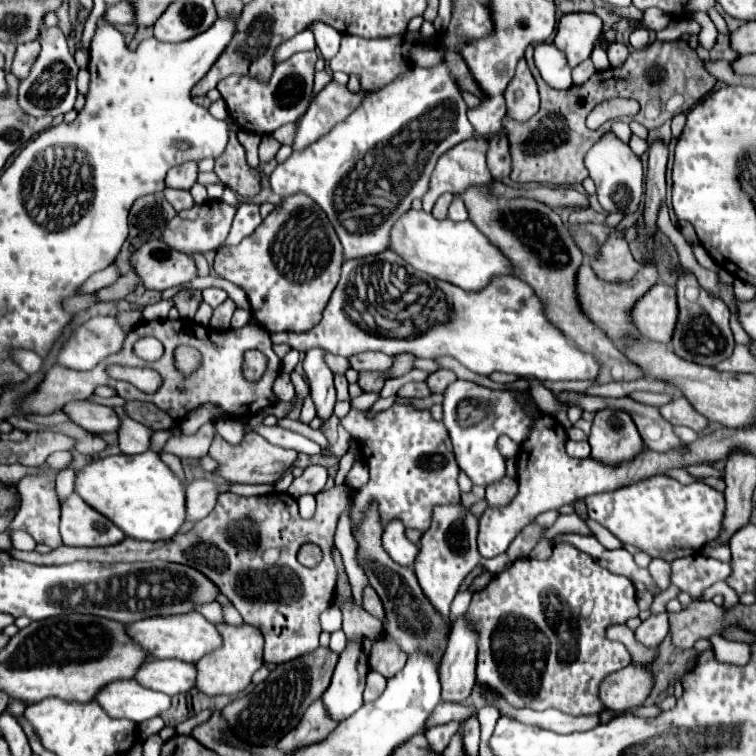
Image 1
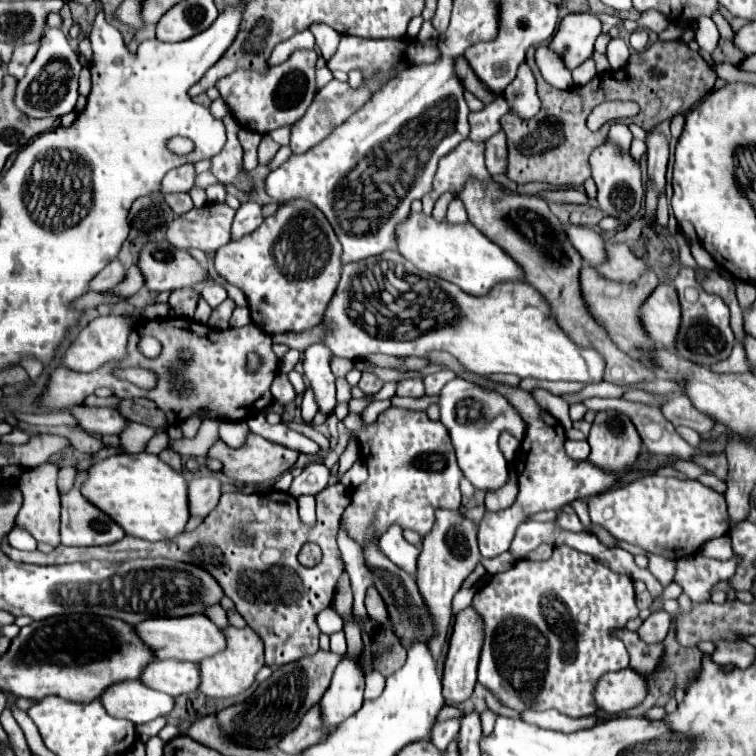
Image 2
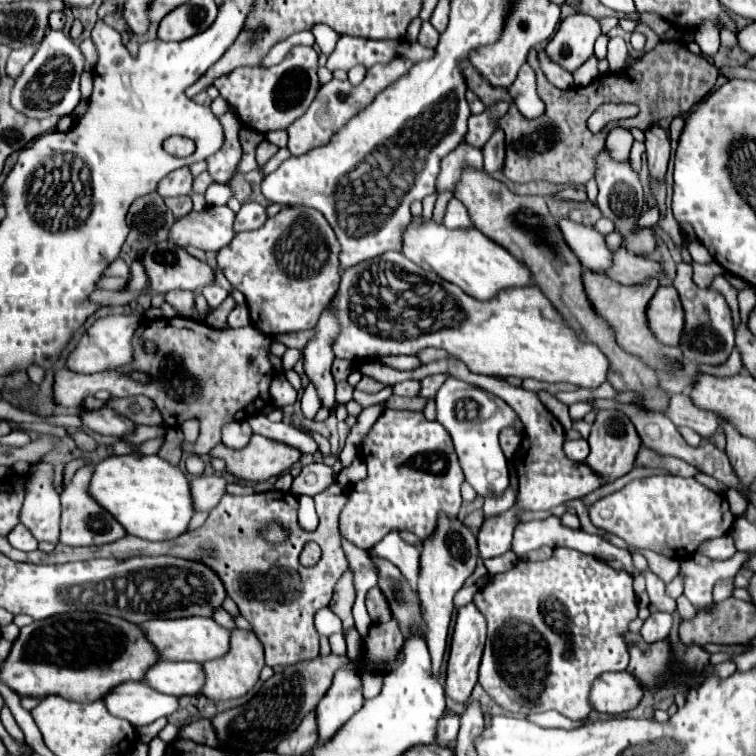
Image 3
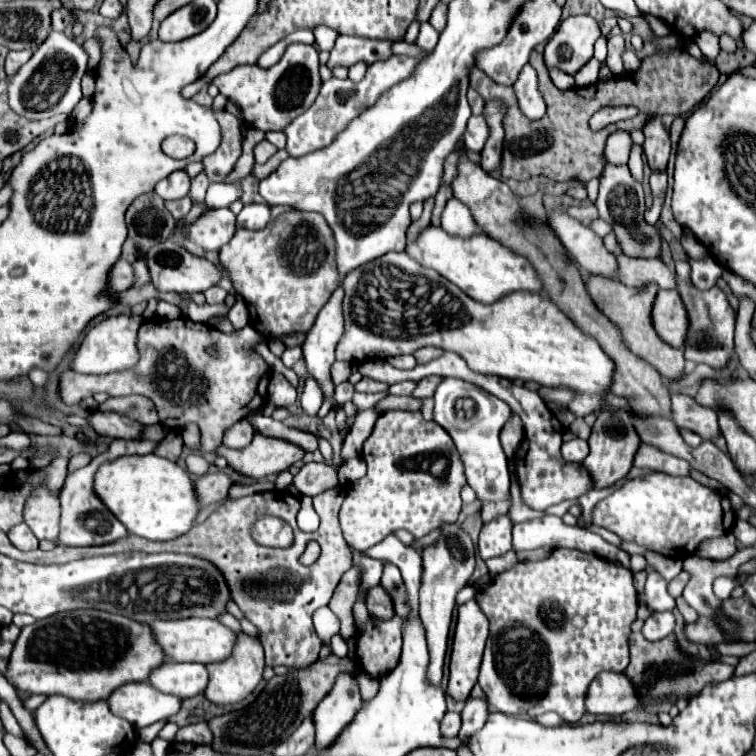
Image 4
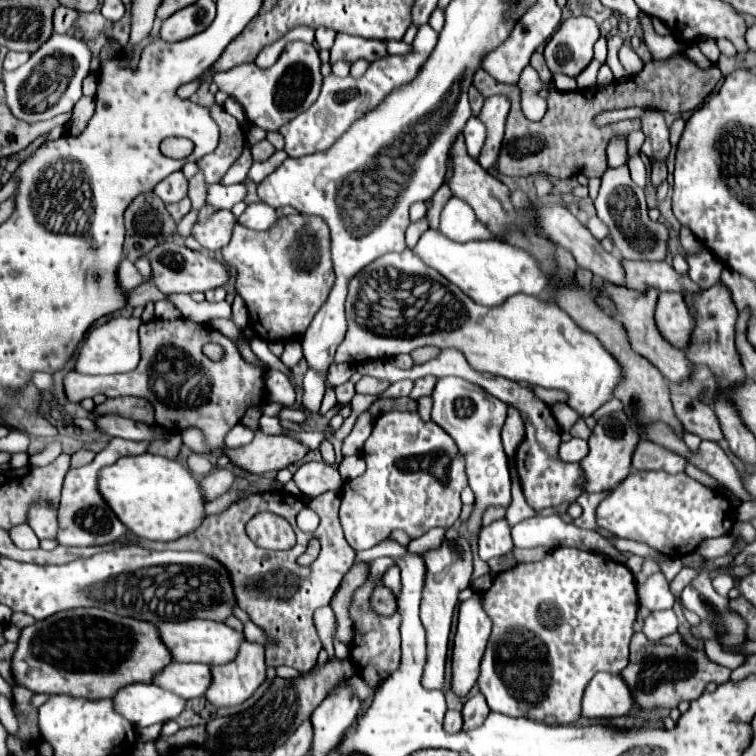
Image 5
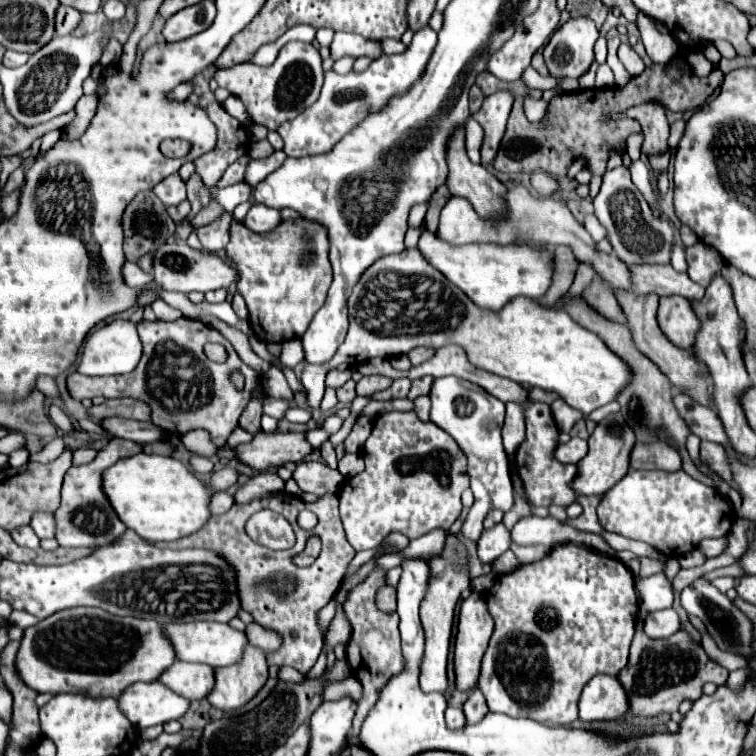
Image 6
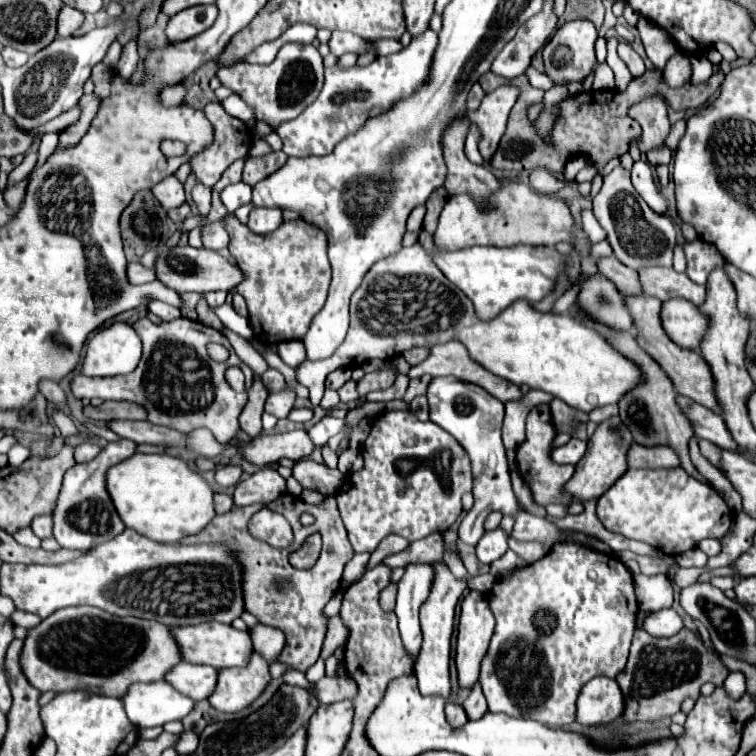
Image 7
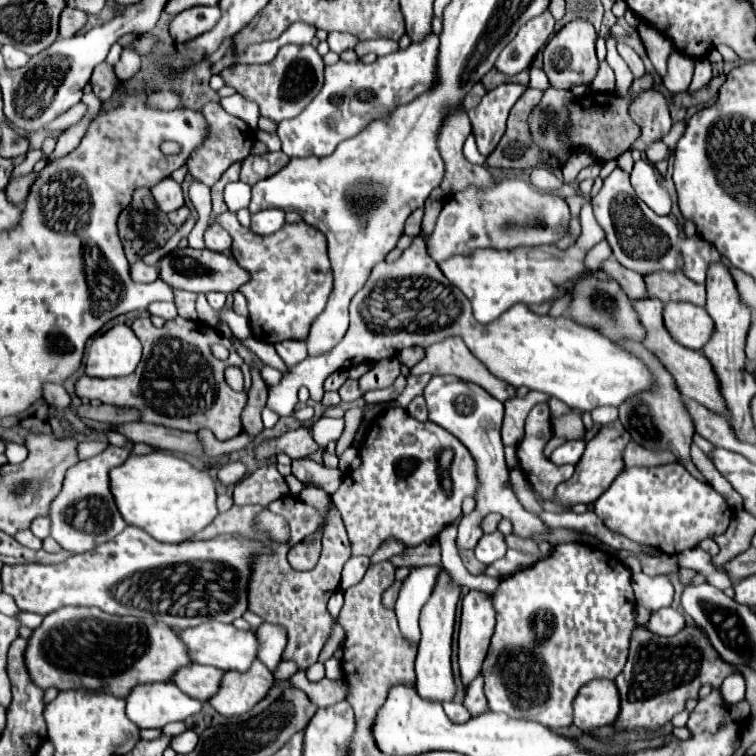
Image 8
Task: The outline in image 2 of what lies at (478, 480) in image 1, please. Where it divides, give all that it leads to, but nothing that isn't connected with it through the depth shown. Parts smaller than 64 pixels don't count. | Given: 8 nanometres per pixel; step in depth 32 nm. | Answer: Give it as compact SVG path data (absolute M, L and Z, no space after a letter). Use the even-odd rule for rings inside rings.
M456 378L448 382L440 392L440 422L448 428L458 466L474 484L474 488L500 488L508 478L508 462L498 448L498 436L502 432L510 432L518 440L524 438L524 420L520 420L516 408L512 408L512 404L508 404L508 400L504 400L504 396L498 392Z

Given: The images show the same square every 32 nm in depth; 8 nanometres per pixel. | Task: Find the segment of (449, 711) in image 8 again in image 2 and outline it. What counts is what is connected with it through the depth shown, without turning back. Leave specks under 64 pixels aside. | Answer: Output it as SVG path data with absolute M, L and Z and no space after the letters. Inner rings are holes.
M452 718L452 720L446 720L446 722L438 722L434 728L432 728L432 742L438 746L438 748L446 748L454 738L456 738L456 732L460 728L460 720Z

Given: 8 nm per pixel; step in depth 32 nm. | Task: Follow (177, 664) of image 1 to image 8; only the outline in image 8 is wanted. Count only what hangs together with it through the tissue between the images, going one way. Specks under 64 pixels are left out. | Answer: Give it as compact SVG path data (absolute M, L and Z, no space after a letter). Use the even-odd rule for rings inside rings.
M186 664L172 676L172 682L188 696L196 700L210 700L210 696L216 694L220 686L220 676L222 670L212 668L212 666L202 666L202 664Z

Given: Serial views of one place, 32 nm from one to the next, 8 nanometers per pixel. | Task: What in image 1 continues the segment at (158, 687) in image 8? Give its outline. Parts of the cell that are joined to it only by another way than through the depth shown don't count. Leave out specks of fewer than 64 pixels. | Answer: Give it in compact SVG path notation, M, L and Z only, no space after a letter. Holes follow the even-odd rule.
M116 680L106 684L96 696L96 702L112 718L128 718L136 724L158 716L170 706L170 696L148 690L136 680Z

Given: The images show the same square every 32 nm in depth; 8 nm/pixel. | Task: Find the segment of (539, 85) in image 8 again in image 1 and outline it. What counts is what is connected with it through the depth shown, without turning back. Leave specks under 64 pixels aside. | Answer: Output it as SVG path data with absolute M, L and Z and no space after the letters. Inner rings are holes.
M524 58L516 66L516 74L506 88L504 98L506 98L506 106L508 106L506 116L516 122L526 122L526 120L530 120L530 116L534 116L538 112L538 108L540 108L538 86L536 86L536 80L534 80L532 72L528 70Z

